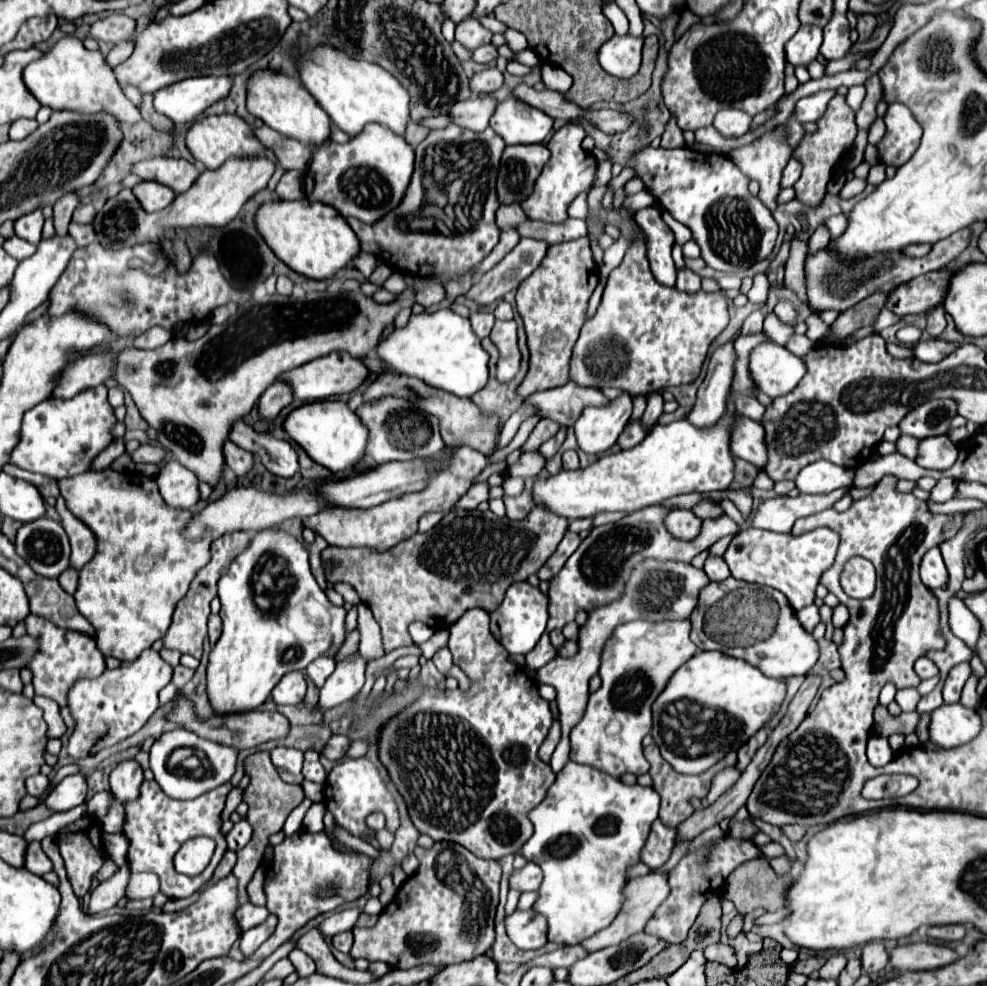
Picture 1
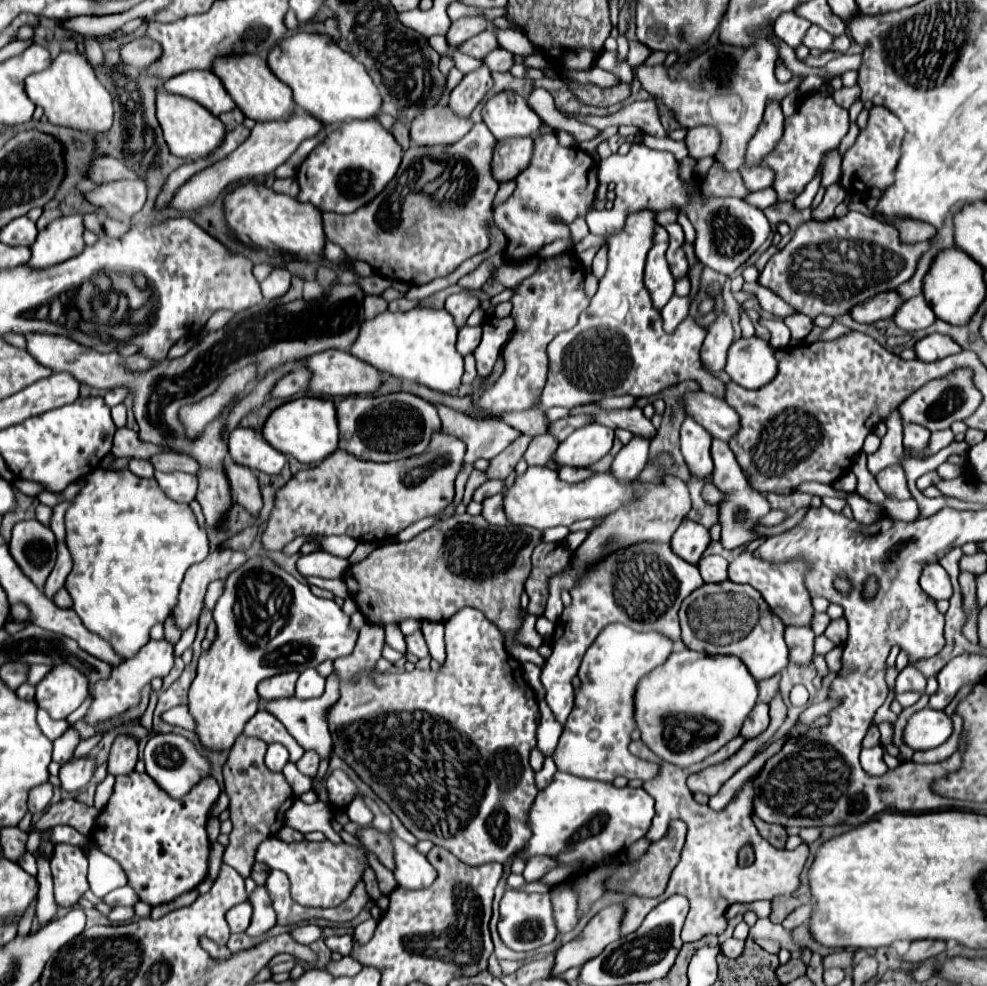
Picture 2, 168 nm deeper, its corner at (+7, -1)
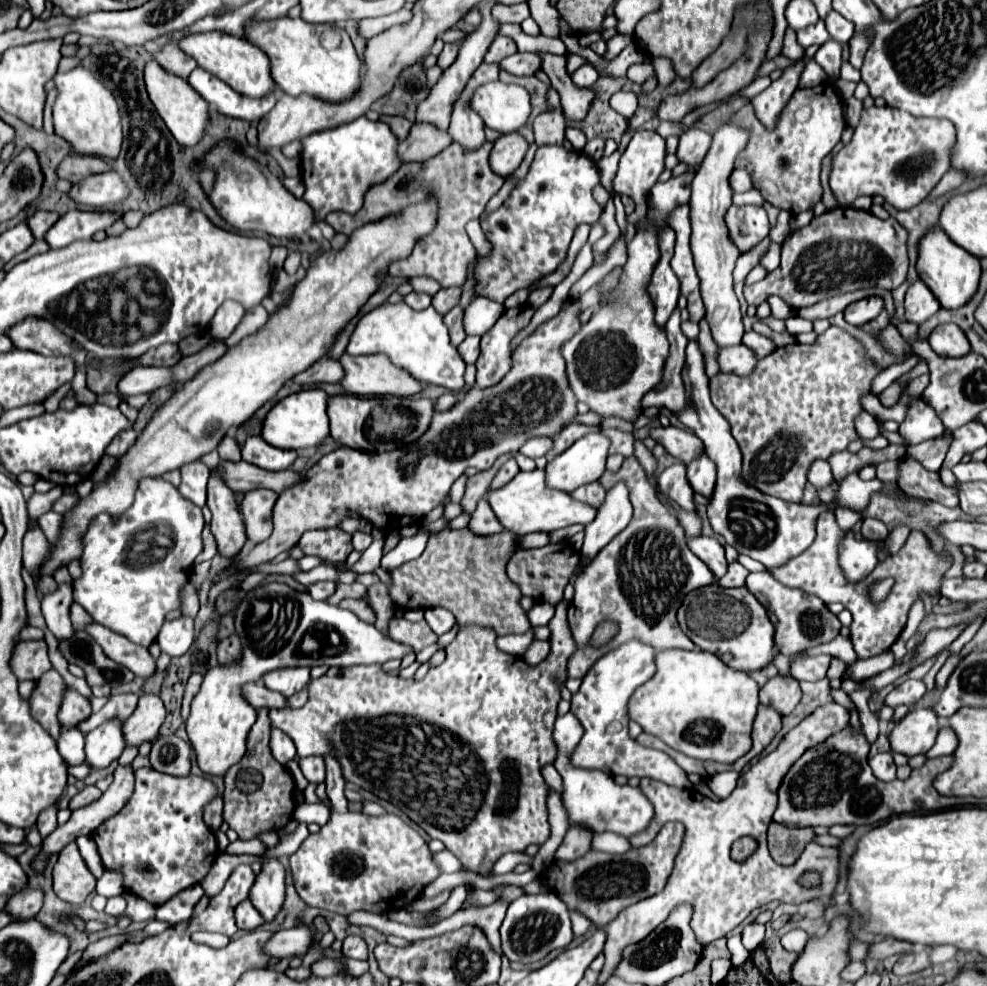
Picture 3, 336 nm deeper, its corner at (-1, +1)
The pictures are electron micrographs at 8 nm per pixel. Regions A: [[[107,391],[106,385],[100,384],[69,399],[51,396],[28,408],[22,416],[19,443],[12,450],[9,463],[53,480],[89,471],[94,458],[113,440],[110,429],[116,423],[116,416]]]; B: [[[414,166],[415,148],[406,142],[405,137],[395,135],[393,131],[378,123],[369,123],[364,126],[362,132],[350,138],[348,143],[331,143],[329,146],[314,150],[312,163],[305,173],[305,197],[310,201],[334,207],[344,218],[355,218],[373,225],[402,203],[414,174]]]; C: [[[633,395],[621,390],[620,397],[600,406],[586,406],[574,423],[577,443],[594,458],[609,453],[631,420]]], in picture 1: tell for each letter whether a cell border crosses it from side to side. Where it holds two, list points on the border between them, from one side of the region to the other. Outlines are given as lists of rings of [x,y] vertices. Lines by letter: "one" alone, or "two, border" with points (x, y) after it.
A: one
B: one
C: one

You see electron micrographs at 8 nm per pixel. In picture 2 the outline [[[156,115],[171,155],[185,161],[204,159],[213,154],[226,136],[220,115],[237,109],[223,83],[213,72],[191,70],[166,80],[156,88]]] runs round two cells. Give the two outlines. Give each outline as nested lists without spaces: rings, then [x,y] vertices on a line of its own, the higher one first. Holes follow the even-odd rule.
[[[210,70],[183,72],[183,74],[164,81],[161,87],[168,94],[185,96],[185,98],[199,102],[217,117],[237,109],[237,104],[228,95],[219,77]]]
[[[160,86],[156,88],[155,106],[157,121],[162,128],[163,137],[171,155],[183,158],[185,161],[204,159],[207,155],[213,154],[226,136],[227,129],[220,117],[213,115],[191,98],[168,94]]]

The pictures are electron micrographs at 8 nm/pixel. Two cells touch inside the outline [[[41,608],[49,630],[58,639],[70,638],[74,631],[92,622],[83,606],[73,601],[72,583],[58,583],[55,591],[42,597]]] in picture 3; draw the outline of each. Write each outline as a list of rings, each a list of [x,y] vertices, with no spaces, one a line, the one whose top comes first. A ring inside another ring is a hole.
[[[58,583],[55,591],[41,599],[41,608],[49,630],[58,639],[70,638],[74,627],[70,619],[70,606],[73,601],[72,583]]]
[[[72,602],[70,606],[70,619],[74,627],[74,631],[80,630],[85,627],[88,622],[92,622],[91,616],[85,611],[83,606],[79,605],[78,602]]]

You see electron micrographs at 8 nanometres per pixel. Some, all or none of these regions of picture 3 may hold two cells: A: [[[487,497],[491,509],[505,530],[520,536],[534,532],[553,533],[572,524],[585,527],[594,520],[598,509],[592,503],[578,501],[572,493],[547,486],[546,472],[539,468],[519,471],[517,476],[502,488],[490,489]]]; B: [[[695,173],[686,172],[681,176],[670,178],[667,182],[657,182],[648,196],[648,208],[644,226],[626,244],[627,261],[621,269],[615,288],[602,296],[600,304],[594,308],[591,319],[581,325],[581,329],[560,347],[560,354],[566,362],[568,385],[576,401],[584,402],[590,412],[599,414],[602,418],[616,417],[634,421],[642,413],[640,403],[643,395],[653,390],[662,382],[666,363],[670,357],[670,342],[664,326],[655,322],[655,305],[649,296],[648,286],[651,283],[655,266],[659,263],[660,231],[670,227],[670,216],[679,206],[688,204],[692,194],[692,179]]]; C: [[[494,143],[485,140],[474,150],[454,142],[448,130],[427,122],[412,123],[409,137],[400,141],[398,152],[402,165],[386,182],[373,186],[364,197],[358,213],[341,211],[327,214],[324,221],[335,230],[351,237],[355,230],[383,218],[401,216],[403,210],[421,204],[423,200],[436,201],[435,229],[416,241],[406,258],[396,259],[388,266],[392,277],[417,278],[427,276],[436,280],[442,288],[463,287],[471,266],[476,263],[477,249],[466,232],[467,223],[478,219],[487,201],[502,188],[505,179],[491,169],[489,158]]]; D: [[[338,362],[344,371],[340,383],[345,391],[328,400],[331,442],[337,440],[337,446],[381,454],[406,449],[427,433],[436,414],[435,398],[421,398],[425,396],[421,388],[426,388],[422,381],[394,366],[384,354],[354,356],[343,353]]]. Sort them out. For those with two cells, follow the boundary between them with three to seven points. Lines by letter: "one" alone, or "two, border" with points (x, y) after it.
A: one
B: one
C: two, border (453, 142), (424, 161), (404, 161), (402, 163)
D: two, border (344, 393), (347, 392), (361, 396), (422, 394)

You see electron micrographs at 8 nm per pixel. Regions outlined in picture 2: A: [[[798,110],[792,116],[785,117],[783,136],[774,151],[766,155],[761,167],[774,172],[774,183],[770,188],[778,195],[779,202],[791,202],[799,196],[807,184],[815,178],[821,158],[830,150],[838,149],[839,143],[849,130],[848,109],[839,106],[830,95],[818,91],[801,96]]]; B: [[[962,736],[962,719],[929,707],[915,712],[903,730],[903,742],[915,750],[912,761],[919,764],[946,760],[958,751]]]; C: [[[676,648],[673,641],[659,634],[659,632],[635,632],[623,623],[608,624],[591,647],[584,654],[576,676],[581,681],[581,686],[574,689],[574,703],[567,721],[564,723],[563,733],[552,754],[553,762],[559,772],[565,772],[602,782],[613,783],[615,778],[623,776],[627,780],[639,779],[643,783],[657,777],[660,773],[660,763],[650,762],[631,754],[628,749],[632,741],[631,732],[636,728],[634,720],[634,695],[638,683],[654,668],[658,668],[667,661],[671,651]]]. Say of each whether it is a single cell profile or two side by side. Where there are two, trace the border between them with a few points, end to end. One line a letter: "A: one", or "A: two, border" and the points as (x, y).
A: one
B: two, border (953, 718), (951, 723), (952, 731), (944, 742), (931, 749), (915, 751)
C: one

